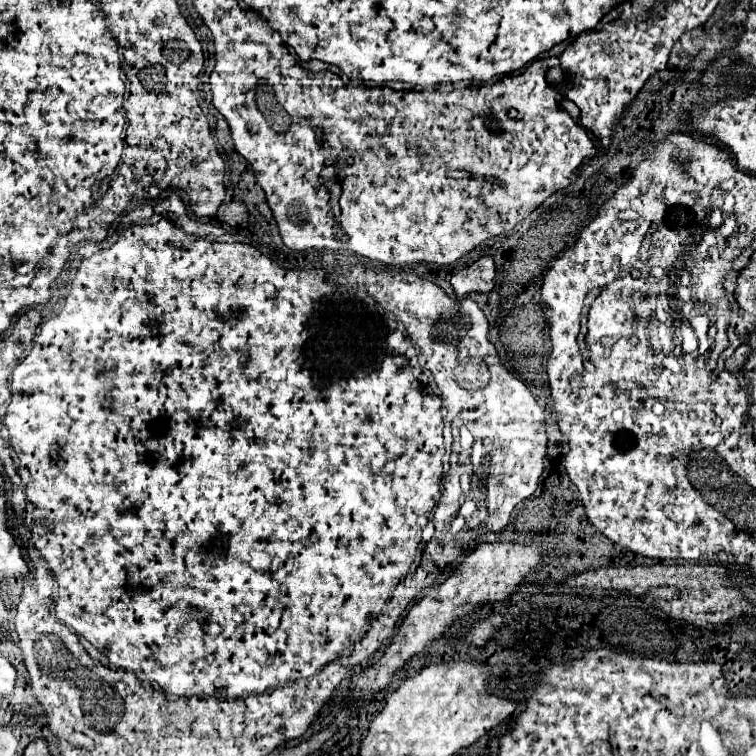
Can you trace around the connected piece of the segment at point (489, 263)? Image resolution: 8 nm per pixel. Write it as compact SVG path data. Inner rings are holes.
M481 257L451 277L451 287L457 297L465 297L473 291L487 293L493 289L493 285L495 285L493 257Z

